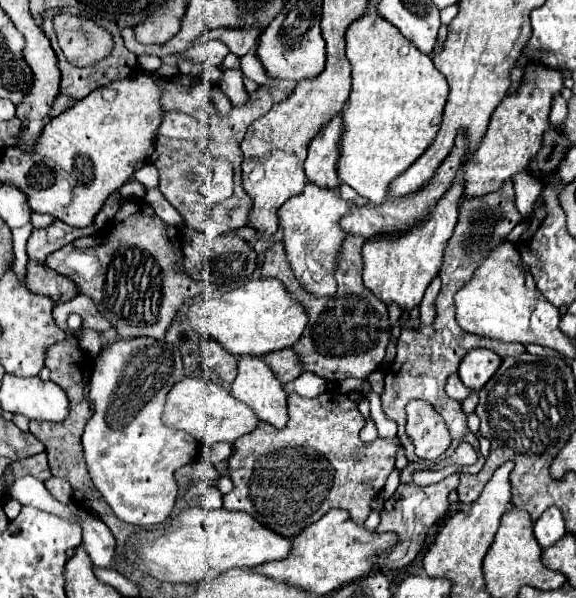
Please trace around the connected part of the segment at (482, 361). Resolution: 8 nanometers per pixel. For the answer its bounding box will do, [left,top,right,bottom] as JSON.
[459,350,501,392]

